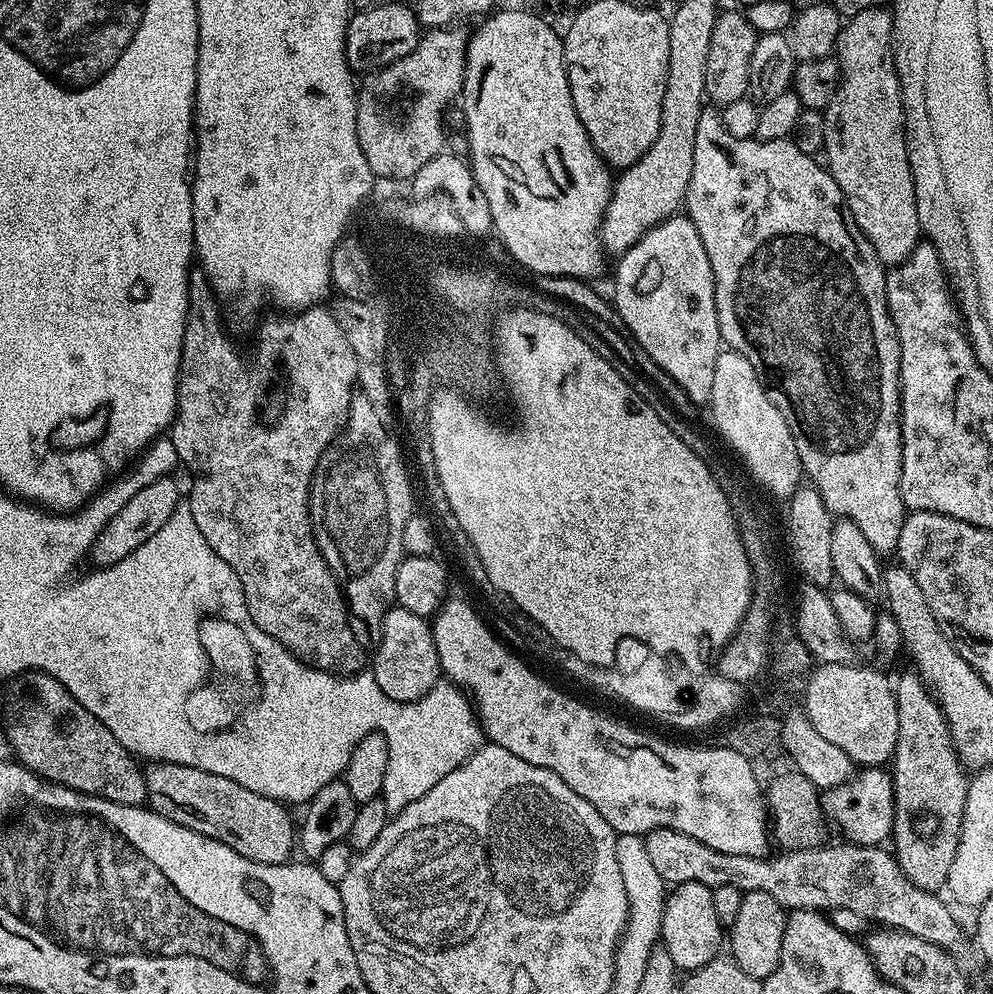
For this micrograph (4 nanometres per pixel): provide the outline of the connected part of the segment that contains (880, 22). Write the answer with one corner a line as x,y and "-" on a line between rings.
878,7
862,10
861,13
847,17
847,19
843,21
840,33
836,39
834,55
837,62
840,64
840,79
839,84
836,86
836,91
833,93
832,97
829,98
828,104
822,109
824,121
826,122
826,142
824,143
822,156
826,161
828,173
834,178
834,182
838,182
838,186
842,190
844,202
848,206
852,223
858,226
858,230
862,234
866,234
870,246
874,246
874,254
879,258
880,263
885,266
895,266
903,262
903,260
916,249
916,245
921,243
922,231
918,218
918,206
915,205
914,178
911,177
910,160
907,157
906,138
904,137
902,90
900,89
900,79
896,73
895,55
892,52
891,11
889,11
887,7

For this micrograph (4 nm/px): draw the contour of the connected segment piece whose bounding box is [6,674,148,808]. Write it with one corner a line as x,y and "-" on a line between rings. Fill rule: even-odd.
24,674
12,686
8,692
8,712
16,720
6,725
8,747
23,768
29,768
51,784
61,784
122,806
138,808
147,801
144,768
137,757
127,752
122,742
118,742
118,738
114,738
114,734
110,734
110,730
106,730
106,726
102,726
102,722
79,704
60,682
52,676

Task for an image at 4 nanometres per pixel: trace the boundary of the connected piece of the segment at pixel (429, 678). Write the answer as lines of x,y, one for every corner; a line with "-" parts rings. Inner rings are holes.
399,606
389,608
380,627
378,643
380,645
377,646
376,653
373,656
371,653
370,656
370,671
374,682
378,682
378,690
382,690
386,698
394,698
394,702
414,702
426,695
431,688
436,687
442,676
440,659
434,646
431,623
425,617

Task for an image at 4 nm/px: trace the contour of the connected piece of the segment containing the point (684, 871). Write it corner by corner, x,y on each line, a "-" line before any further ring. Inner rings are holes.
656,828
644,837
650,863
654,870
658,870
665,885
675,886
693,880
710,889
734,886
743,893
770,894
770,898
785,910
854,910
854,914
862,914
862,918
869,922
917,936
922,942
934,942
934,946
946,949
965,969
971,970
975,966
977,957
969,933
968,936
964,933
963,926
952,917
951,910
939,900
936,892
919,889
903,873
895,855
887,847
839,843
829,848
803,848
800,852
769,858
722,854
698,842
698,838
690,838
690,834
682,834
673,828

